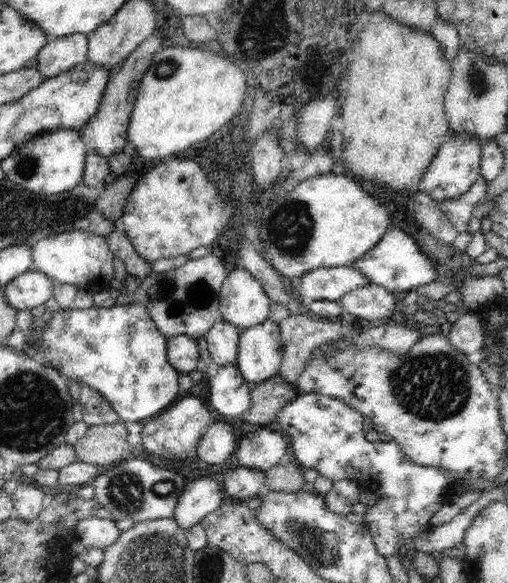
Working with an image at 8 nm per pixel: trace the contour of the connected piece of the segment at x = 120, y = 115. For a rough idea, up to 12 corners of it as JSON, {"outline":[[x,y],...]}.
{"outline":[[156,29],[112,73],[82,140],[108,158],[123,150]]}

